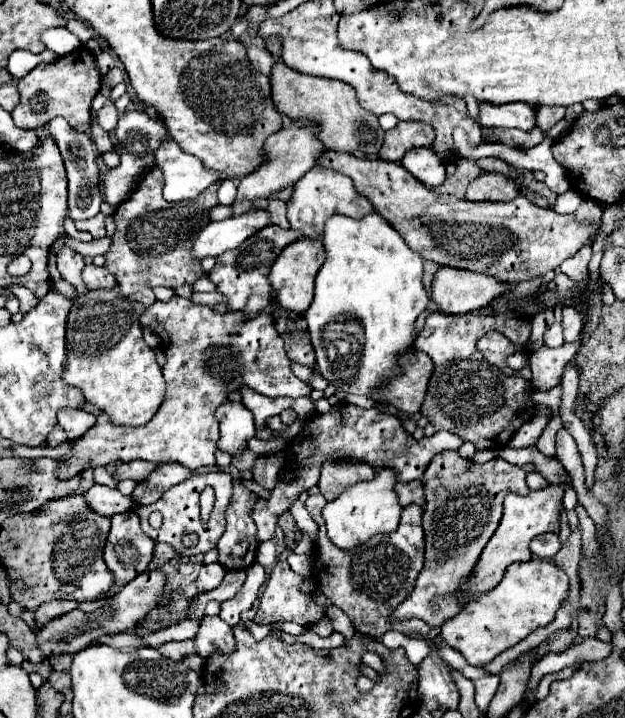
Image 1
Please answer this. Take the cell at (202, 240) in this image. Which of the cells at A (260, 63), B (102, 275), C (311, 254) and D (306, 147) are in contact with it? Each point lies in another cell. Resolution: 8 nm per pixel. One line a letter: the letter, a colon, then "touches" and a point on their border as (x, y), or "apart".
A: apart
B: apart
C: apart
D: touches (244, 214)

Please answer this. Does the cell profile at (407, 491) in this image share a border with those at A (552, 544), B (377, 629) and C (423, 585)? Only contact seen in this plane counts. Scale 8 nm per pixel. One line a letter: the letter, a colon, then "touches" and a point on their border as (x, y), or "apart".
A: apart
B: touches (413, 504)
C: touches (424, 493)

